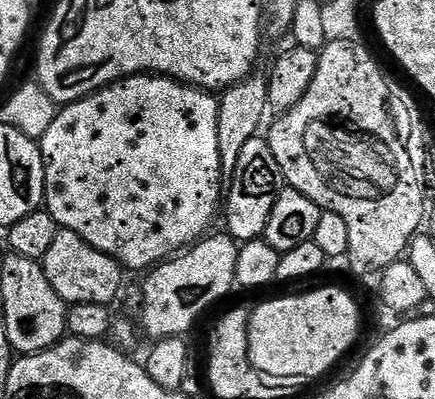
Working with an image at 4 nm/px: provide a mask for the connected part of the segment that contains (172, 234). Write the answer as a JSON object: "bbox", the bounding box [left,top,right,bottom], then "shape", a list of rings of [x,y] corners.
{"bbox":[38,75,225,272],"shape":[[[129,75],[127,79],[118,79],[109,83],[100,91],[79,99],[73,103],[63,104],[57,110],[50,129],[38,141],[44,158],[44,207],[54,217],[54,221],[66,231],[78,233],[82,241],[94,245],[102,253],[114,257],[121,267],[129,272],[147,272],[149,269],[173,258],[194,243],[200,242],[213,230],[212,222],[222,207],[222,187],[220,182],[225,178],[222,173],[222,157],[218,153],[218,109],[219,98],[203,87],[189,87],[178,79],[166,75]]]}

